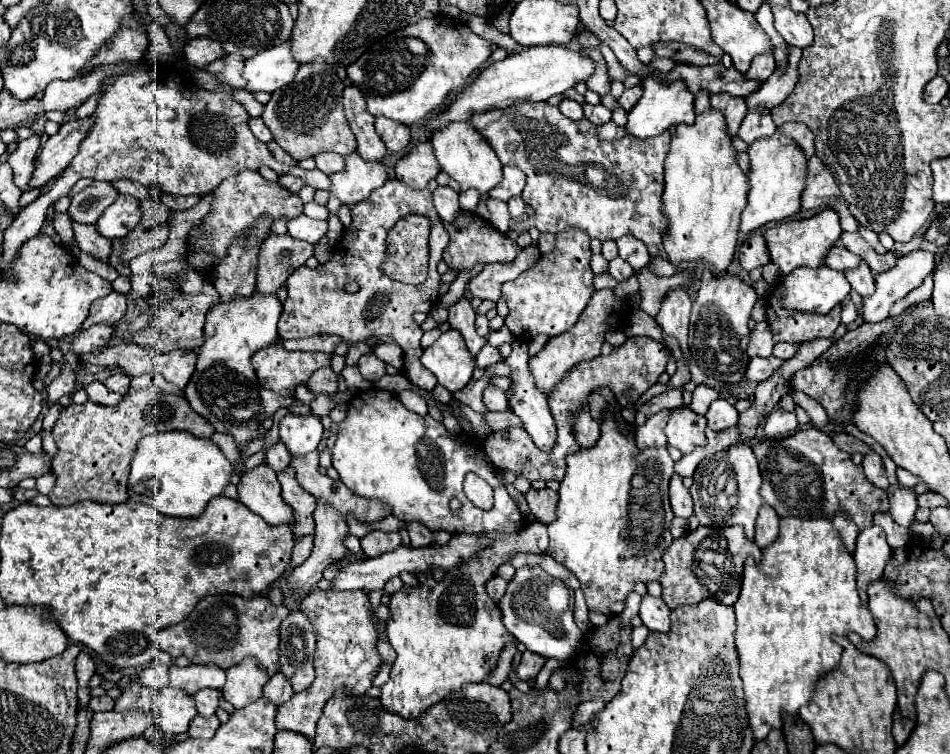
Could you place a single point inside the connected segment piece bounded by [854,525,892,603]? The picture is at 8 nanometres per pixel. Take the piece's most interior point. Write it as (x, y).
(872, 551)

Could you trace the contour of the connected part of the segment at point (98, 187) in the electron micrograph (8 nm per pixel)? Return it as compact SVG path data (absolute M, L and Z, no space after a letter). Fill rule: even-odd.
M94 181L84 191L76 193L72 197L72 203L68 207L68 215L74 223L94 225L100 217L100 213L110 207L118 197L118 191L106 183L106 181Z

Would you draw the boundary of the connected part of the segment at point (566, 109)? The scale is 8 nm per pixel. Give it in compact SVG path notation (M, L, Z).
M564 99L564 101L558 105L558 109L560 109L566 117L570 117L572 121L580 121L580 119L582 119L582 105L576 103L574 99Z

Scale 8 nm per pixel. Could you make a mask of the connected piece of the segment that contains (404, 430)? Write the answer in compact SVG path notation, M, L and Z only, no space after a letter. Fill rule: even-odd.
M368 389L358 393L350 405L346 419L338 423L338 437L336 445L332 449L332 467L338 471L340 479L348 489L354 493L366 497L366 499L380 499L392 507L392 515L396 515L400 521L408 523L412 519L424 523L430 531L448 531L452 535L458 533L480 533L480 531L504 531L504 533L514 533L522 529L522 515L518 505L512 501L508 495L504 483L498 477L486 477L486 475L496 475L494 469L486 463L484 449L478 441L468 439L466 435L450 435L446 427L438 421L434 421L430 415L422 417L416 415L414 411L408 411L396 393L382 391L382 389ZM458 437L464 437L464 443L458 443ZM466 473L478 473L496 495L496 503L492 509L484 511L478 509L462 491L462 483ZM450 499L458 499L462 503L458 513L452 513L448 503Z

